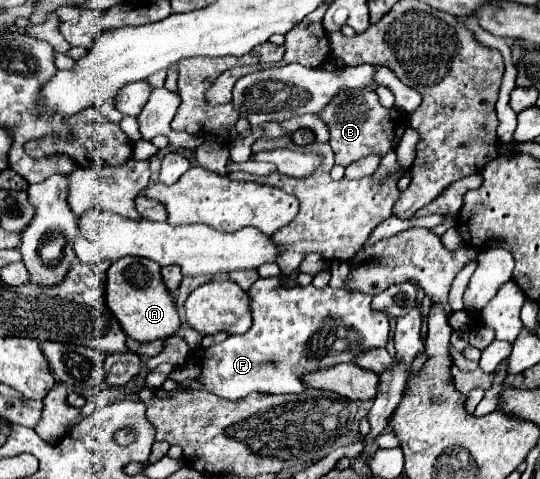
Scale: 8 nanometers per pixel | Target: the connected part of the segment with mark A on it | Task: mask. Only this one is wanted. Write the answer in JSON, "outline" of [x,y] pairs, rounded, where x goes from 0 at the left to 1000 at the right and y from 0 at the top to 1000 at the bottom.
{"outline":[[[230,534],[219,547],[211,547],[200,564],[196,626],[200,626],[200,643],[222,672],[233,701],[256,714],[304,710],[326,697],[333,685],[333,660],[330,660],[319,614],[300,589],[296,555],[289,555],[289,547],[274,539]]]}

